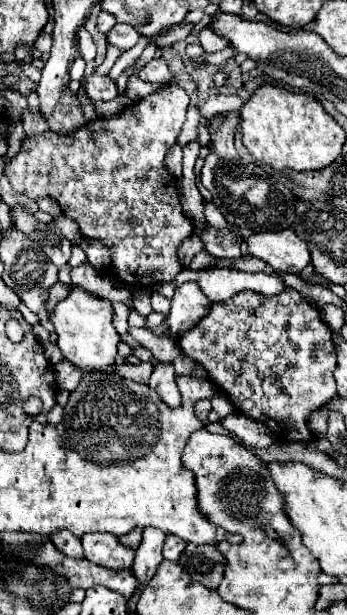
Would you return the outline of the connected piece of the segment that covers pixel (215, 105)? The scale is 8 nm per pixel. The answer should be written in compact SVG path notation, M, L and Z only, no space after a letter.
M215 94L205 104L199 106L199 112L207 120L207 118L213 118L215 114L221 114L221 112L239 110L241 106L243 106L243 100L237 94L231 94L231 96L229 94Z

